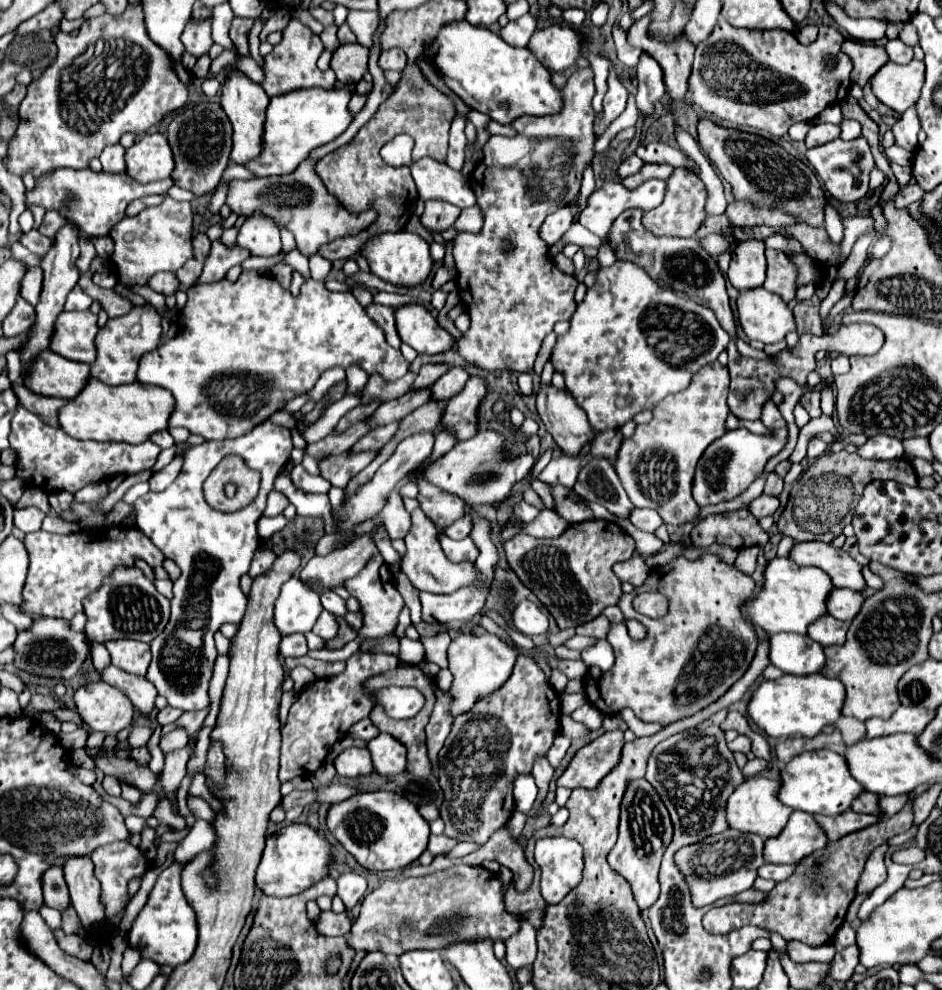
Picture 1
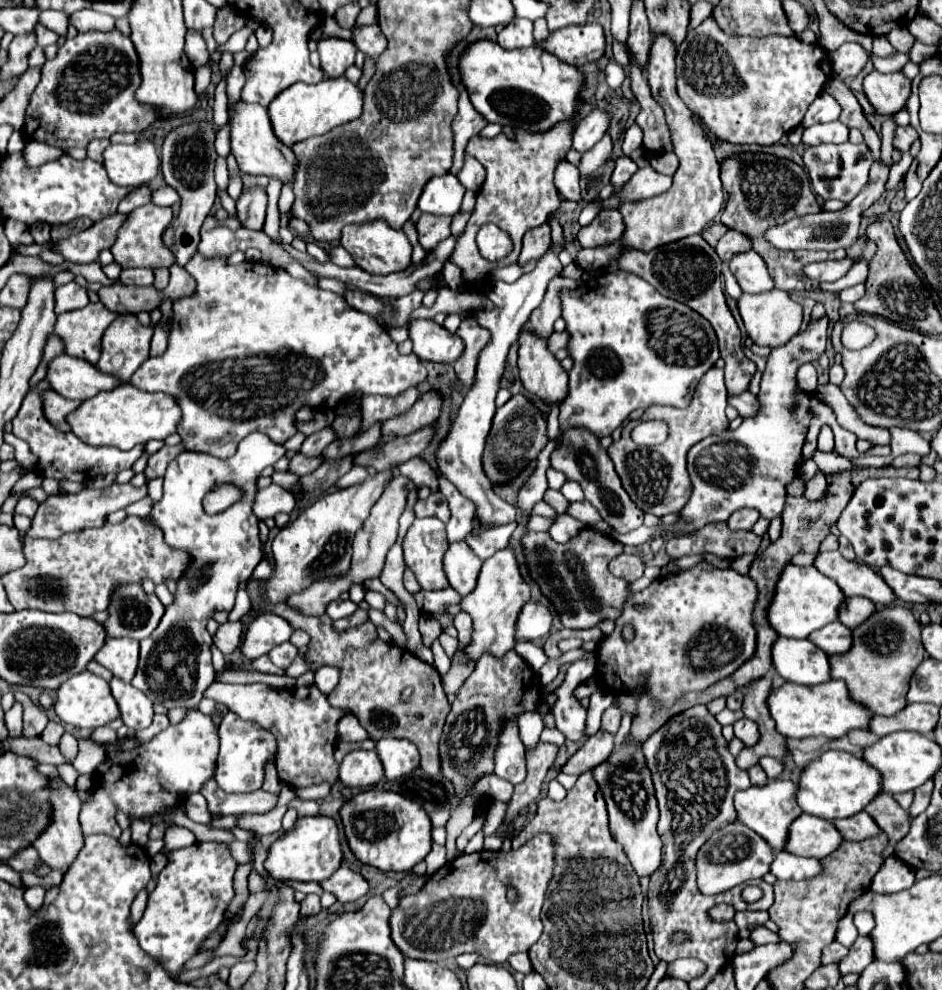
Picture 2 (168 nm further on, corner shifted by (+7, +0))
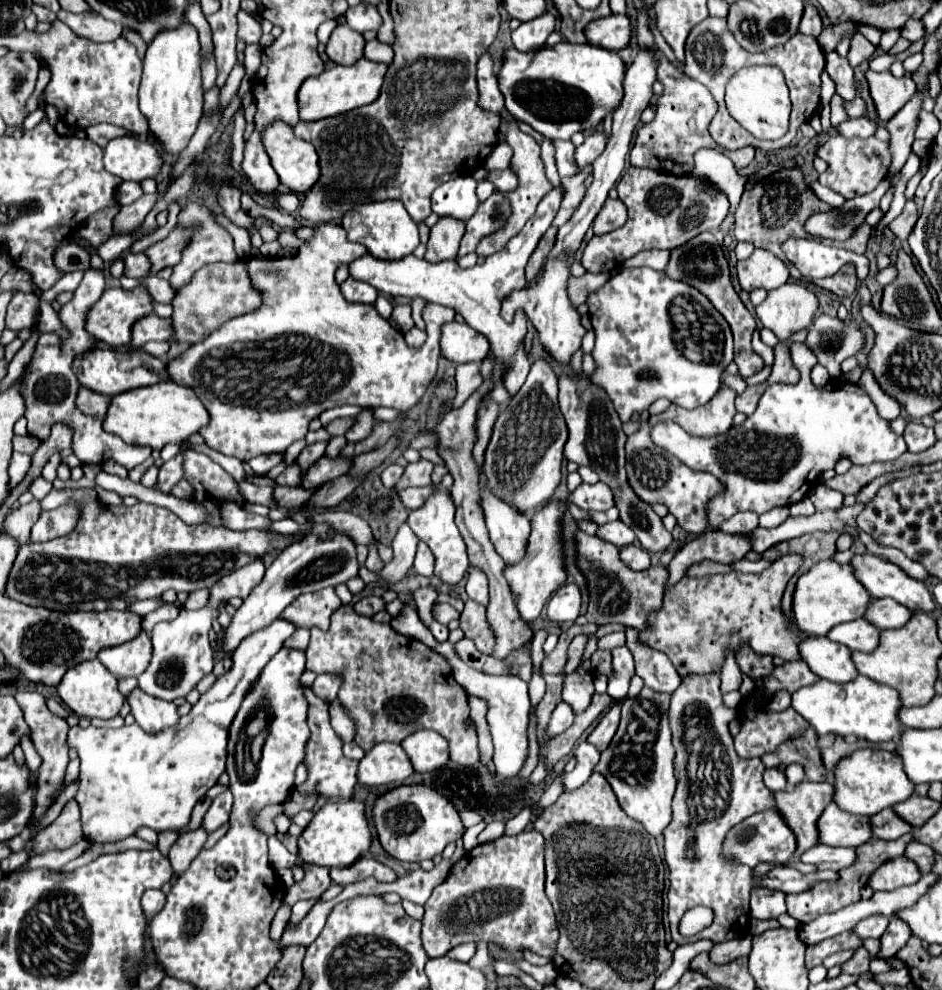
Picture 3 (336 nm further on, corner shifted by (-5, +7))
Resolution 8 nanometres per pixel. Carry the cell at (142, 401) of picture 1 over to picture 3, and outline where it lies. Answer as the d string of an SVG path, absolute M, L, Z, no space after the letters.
M169 380L155 386L129 390L113 398L103 428L107 432L117 434L125 443L133 446L151 446L153 450L161 450L165 444L181 444L189 440L189 436L197 434L207 424L209 412L195 396L195 392L187 386Z

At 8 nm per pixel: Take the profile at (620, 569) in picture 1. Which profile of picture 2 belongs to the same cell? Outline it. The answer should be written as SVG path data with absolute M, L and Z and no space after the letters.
M621 553L619 557L615 557L611 563L609 563L609 571L615 575L615 577L621 577L625 581L635 581L643 575L643 561L639 555L629 555L629 553Z

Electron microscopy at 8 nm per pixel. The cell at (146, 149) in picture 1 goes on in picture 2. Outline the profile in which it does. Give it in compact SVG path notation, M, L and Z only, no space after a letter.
M147 139L133 145L109 145L103 153L103 167L115 185L137 187L155 179L159 155L153 141Z

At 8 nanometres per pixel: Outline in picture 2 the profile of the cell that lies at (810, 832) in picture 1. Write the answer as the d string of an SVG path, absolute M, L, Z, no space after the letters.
M801 813L789 827L789 837L785 841L787 853L799 857L823 859L841 845L841 835L831 825L831 821Z

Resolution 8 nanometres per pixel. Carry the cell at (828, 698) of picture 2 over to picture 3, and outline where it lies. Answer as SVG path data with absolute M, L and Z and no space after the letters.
M859 676L847 684L835 684L829 680L819 680L817 684L799 688L793 694L793 708L821 734L855 734L869 742L889 742L903 732L903 724L897 718L901 700L897 690L877 684L865 676Z

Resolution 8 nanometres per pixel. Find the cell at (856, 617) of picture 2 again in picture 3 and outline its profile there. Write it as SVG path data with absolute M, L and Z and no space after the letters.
M891 598L873 600L871 606L869 606L869 612L865 614L865 618L871 624L875 624L879 630L901 628L901 626L905 626L905 622L909 622L911 616L913 616L913 610L909 612L909 608L897 604Z

